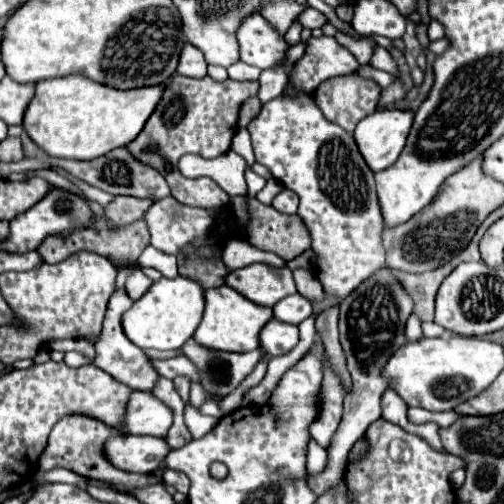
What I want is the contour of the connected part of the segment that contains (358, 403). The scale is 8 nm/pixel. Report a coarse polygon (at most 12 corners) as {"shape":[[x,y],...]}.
{"shape":[[388,266],[340,302],[340,344],[354,390],[308,476],[318,496],[380,418],[382,370],[408,342],[412,296]]}

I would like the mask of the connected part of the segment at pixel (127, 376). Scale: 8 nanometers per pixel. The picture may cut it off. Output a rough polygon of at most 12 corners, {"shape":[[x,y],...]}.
{"shape":[[112,294],[94,364],[134,390],[152,390],[158,372],[126,338],[132,300]]}

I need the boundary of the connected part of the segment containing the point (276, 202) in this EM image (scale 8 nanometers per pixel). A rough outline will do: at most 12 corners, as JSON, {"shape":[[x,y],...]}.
{"shape":[[292,190],[274,196],[278,212],[296,214],[298,196]]}

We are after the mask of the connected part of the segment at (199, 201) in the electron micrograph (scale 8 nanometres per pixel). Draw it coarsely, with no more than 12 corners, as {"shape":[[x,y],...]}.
{"shape":[[174,74],[158,110],[126,148],[172,196],[212,210],[230,198],[184,178],[184,154],[230,150],[258,82]]}

